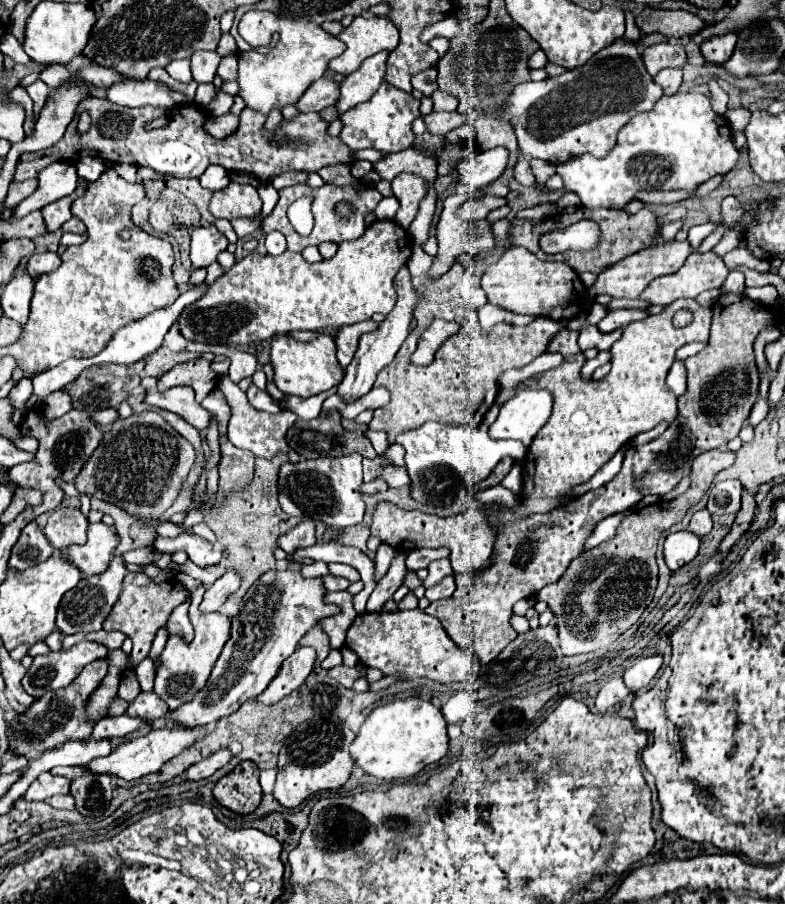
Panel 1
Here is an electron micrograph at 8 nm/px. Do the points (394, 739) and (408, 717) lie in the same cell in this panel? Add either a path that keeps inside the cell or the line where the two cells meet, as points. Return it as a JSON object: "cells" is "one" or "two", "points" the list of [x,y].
{"cells":"one","points":[[398,728]]}

